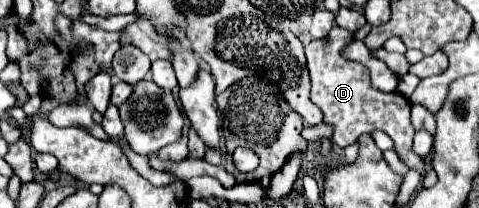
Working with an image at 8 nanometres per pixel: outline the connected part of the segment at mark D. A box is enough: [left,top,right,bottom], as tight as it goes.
[305,27,425,171]

